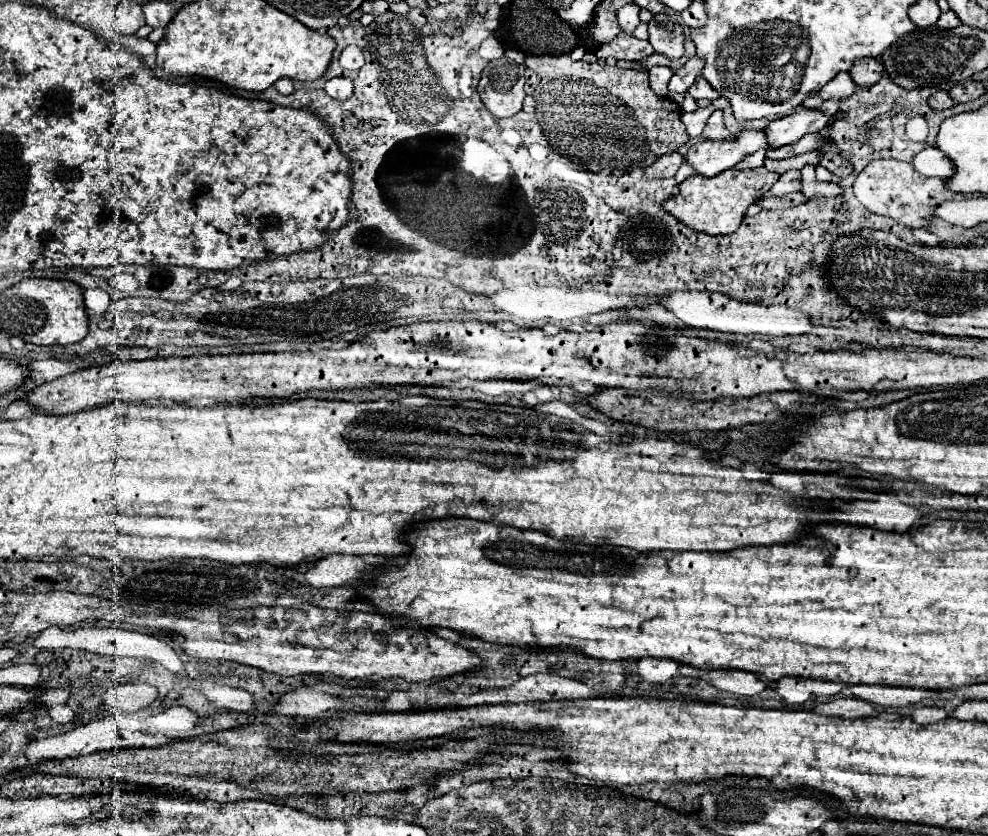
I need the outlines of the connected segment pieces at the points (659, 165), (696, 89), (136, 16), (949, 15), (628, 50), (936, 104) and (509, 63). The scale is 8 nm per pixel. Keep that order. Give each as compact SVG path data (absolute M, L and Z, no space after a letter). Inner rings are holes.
M667 153L661 155L653 165L645 167L645 179L663 179L663 177L673 177L677 173L677 169L683 163L683 155L681 153Z
M701 75L697 77L697 81L691 85L691 89L689 89L689 95L693 97L693 99L717 99L717 97L721 97Z
M119 1L119 5L115 7L115 35L119 37L127 37L127 35L135 35L139 31L139 27L145 25L145 17L139 5L133 5L131 1Z
M947 11L947 13L941 13L939 21L937 21L937 27L939 29L955 29L957 25L961 25L959 17L953 13L953 11Z
M621 35L615 37L611 43L601 45L597 51L599 59L623 59L623 61L641 61L653 53L653 47L649 41L641 41L633 35Z
M937 91L937 93L933 93L933 95L929 97L929 107L943 111L943 109L953 107L953 99L949 97L947 91Z
M509 57L491 61L479 79L477 91L489 113L499 119L513 117L521 111L525 99L525 65Z

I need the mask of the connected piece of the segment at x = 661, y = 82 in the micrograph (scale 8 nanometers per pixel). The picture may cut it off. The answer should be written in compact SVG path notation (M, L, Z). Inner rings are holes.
M651 67L651 69L649 69L651 89L653 89L659 97L667 97L667 95L669 95L667 83L669 83L671 75L673 75L673 71L671 71L669 67Z

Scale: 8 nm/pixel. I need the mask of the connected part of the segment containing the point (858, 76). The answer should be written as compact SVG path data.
M857 59L851 69L849 69L849 75L851 79L855 81L855 85L859 87L869 87L869 85L875 85L875 81L881 79L883 75L883 69L881 69L881 63L877 59Z

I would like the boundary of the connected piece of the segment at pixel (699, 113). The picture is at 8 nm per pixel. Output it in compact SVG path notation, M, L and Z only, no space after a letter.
M709 105L709 107L697 109L697 111L693 111L693 113L681 113L681 121L683 121L683 125L687 127L687 135L689 135L691 139L699 139L699 137L701 137L703 127L705 127L705 123L707 123L707 119L709 119L709 115L711 115L713 111L715 111L715 107Z

